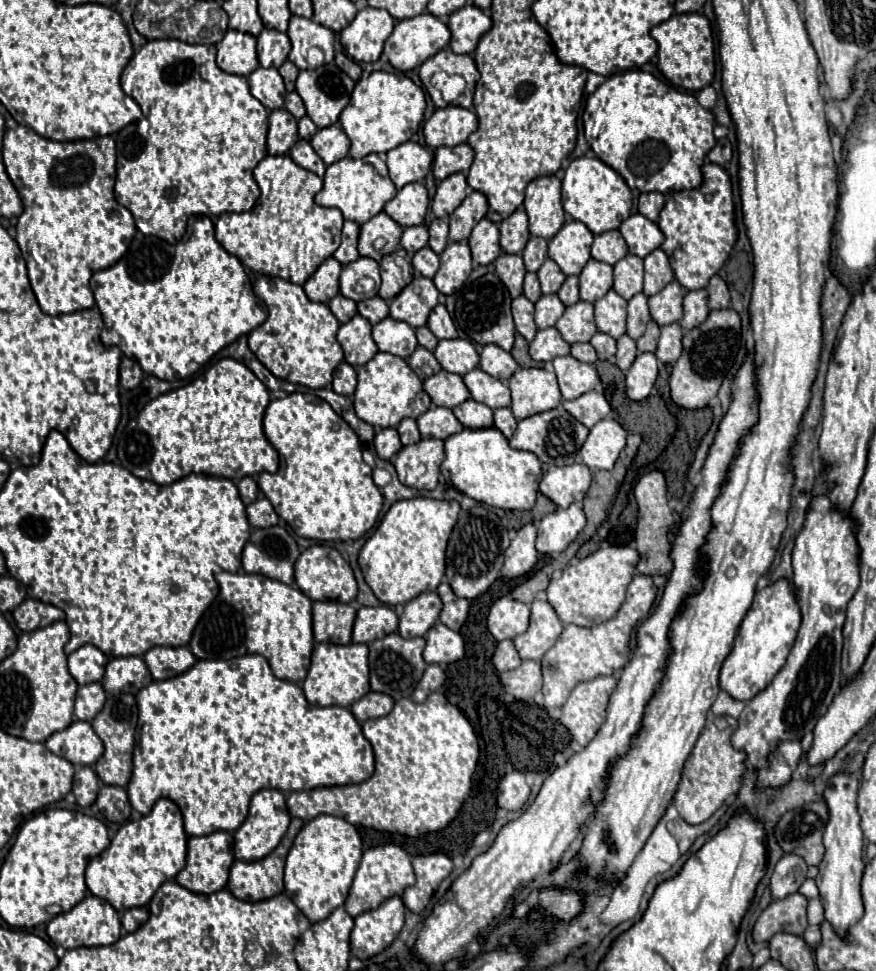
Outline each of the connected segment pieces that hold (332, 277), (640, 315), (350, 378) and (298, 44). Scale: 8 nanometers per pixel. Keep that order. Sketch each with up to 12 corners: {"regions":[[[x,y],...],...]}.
{"regions":[[[328,257],[306,281],[312,301],[328,303],[338,291],[342,265]],[[638,293],[628,301],[628,331],[640,339],[650,321],[648,297]],[[342,361],[334,373],[332,389],[354,395],[356,371]],[[292,17],[290,61],[306,69],[306,51],[334,59],[334,33],[306,17]]]}

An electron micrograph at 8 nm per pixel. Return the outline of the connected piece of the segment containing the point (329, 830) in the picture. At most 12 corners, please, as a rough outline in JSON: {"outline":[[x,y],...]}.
{"outline":[[318,815],[286,857],[286,895],[312,923],[344,905],[356,827]]}

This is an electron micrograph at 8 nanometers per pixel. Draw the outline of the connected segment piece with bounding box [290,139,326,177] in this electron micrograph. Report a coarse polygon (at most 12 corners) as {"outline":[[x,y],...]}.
{"outline":[[300,139],[290,157],[296,165],[324,177],[326,165],[312,145]]}

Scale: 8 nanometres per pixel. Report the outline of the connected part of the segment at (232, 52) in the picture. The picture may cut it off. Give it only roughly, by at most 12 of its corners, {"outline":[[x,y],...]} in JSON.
{"outline":[[228,31],[218,67],[248,77],[258,67],[256,37]]}

